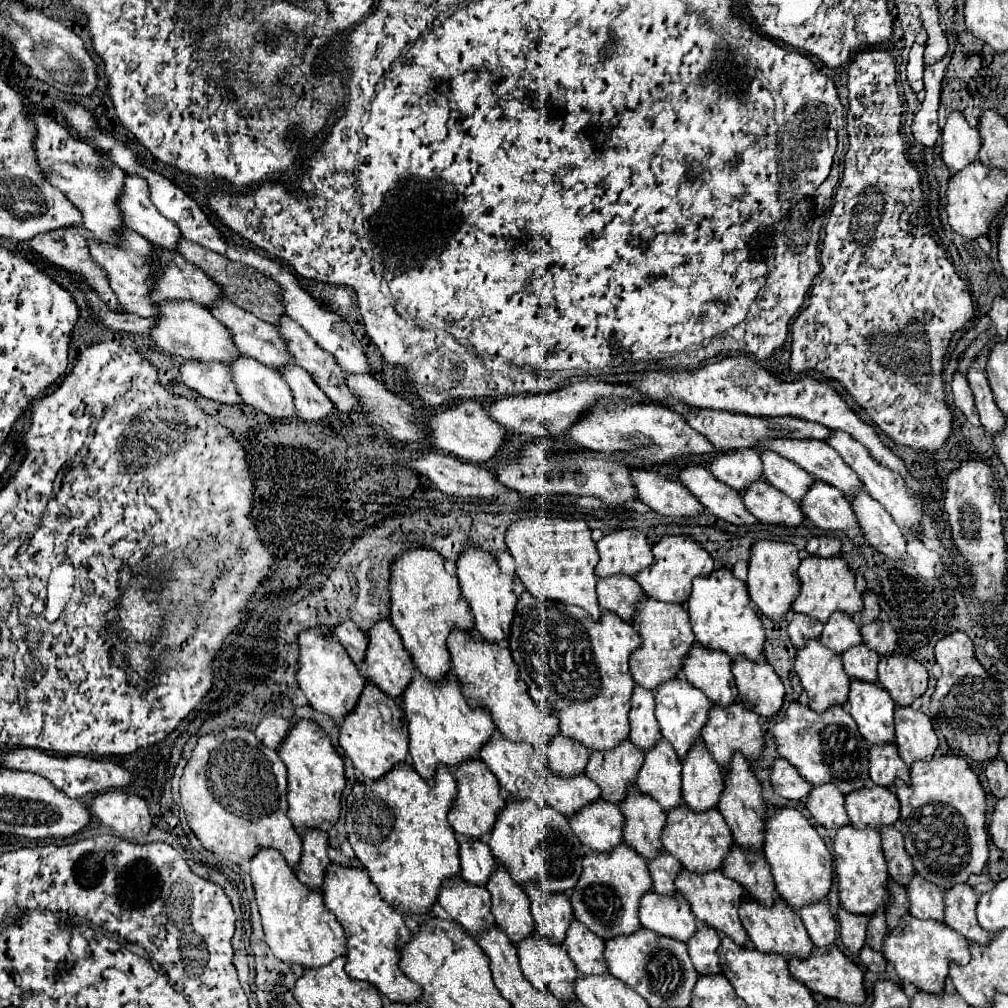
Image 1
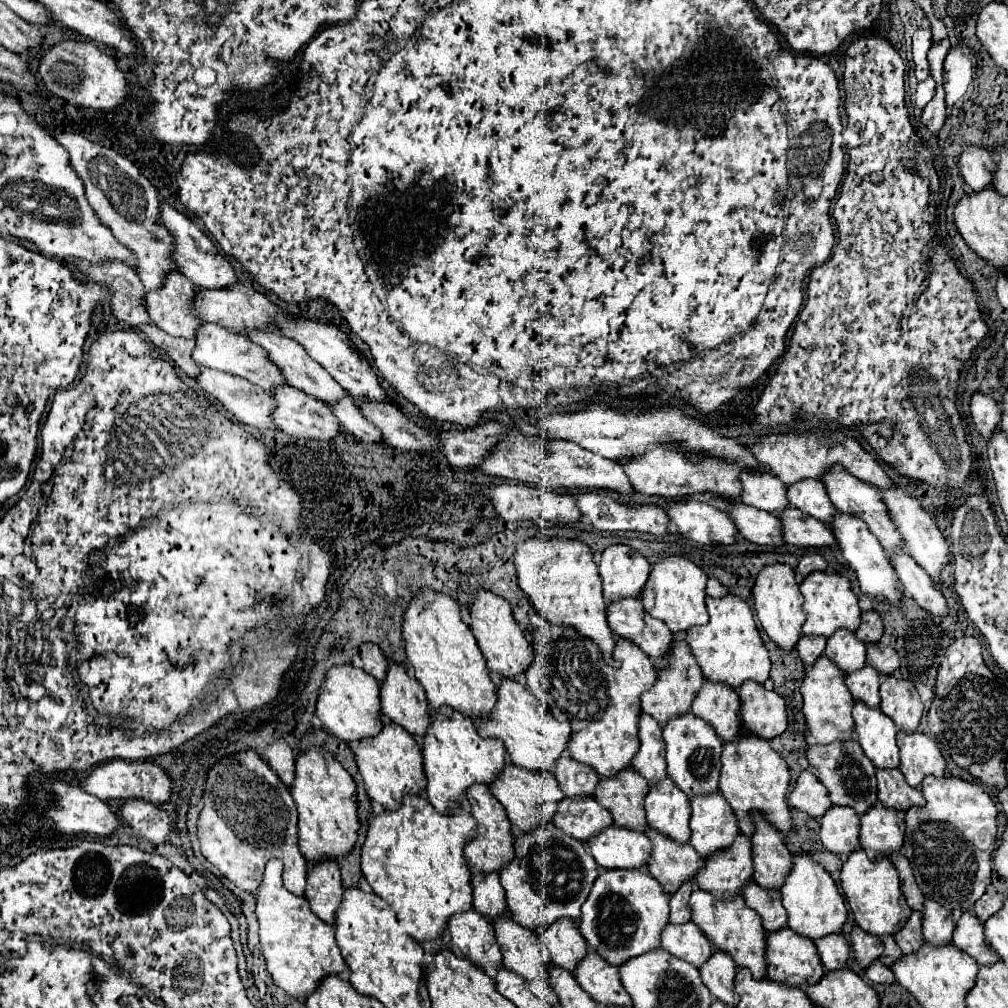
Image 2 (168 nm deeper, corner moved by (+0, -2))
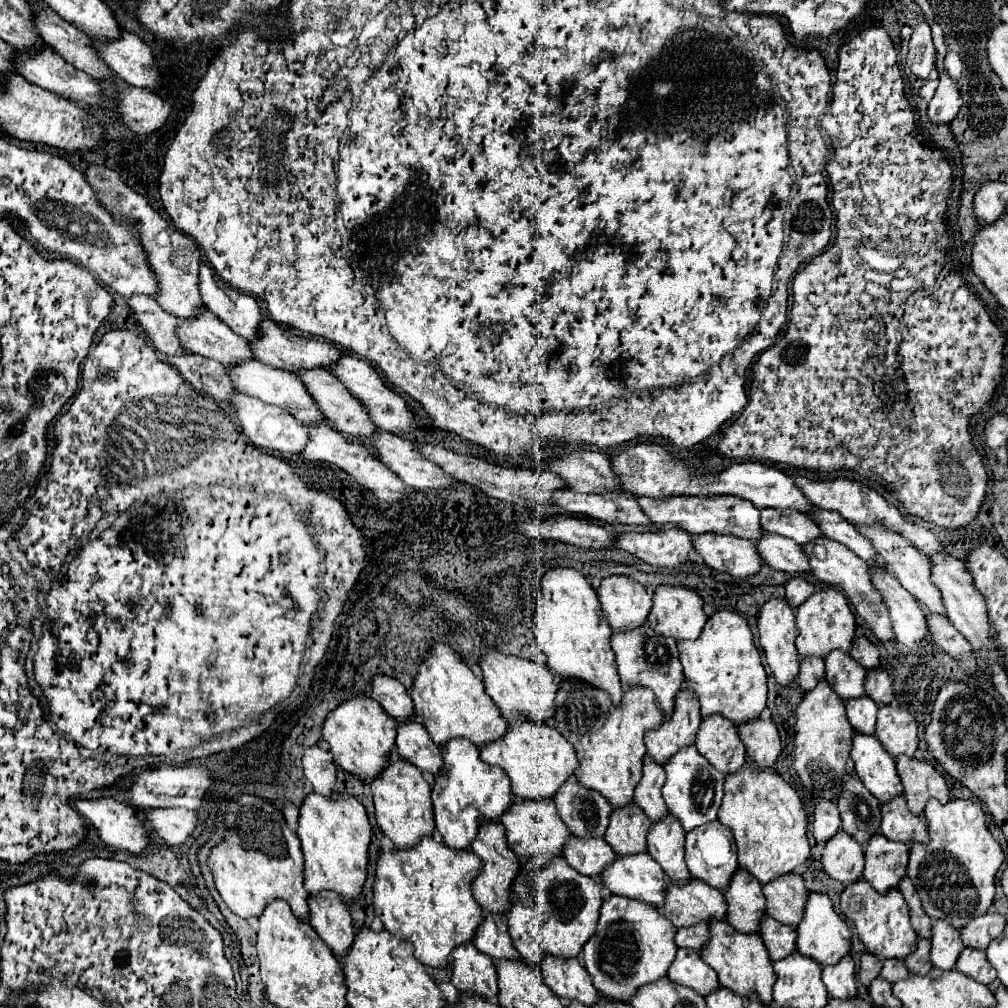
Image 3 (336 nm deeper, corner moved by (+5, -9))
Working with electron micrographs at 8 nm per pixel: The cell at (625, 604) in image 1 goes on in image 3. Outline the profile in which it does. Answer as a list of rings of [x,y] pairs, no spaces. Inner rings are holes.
[[[640,626],[636,630],[620,632],[620,634],[614,632],[612,634],[612,650],[616,654],[620,682],[626,688],[632,688],[632,686],[650,688],[656,696],[656,704],[660,706],[660,710],[668,718],[674,710],[674,698],[682,688],[684,674],[682,674],[682,666],[680,666],[680,660],[678,660],[676,640],[666,638],[666,636],[664,636],[664,640],[656,640],[656,638],[660,638],[660,636],[648,626]]]

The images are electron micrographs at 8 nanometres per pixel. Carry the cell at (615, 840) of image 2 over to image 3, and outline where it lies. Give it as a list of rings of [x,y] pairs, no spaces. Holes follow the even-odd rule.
[[[648,852],[624,858],[618,856],[616,862],[604,870],[602,884],[612,894],[642,900],[654,908],[660,908],[664,906],[668,880],[666,874],[662,874],[662,878],[656,878],[656,868],[660,876],[660,866],[656,866],[654,858]]]

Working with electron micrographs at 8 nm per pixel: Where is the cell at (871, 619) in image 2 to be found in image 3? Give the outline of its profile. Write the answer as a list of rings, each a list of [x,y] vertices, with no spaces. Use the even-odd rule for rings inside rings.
[[[856,638],[850,650],[850,656],[866,670],[876,670],[880,666],[878,646],[872,644],[868,638]]]

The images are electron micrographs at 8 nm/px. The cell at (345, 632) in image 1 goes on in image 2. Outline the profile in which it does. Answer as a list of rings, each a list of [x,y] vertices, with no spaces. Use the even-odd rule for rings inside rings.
[[[361,643],[359,649],[359,657],[363,661],[363,669],[373,675],[377,681],[381,681],[385,677],[387,671],[387,659],[381,653],[381,649],[375,643]]]

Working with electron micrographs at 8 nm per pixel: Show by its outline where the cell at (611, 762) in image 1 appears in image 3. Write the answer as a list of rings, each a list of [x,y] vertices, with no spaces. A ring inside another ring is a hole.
[[[632,802],[612,812],[604,840],[618,856],[646,852],[646,834],[650,824],[652,822],[646,818],[646,814]]]

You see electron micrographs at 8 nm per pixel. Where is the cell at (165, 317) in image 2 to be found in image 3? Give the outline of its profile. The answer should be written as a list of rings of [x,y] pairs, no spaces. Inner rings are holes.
[[[204,310],[200,318],[180,320],[178,336],[190,352],[212,358],[226,368],[254,358],[248,342],[228,330],[228,326],[210,310]]]

